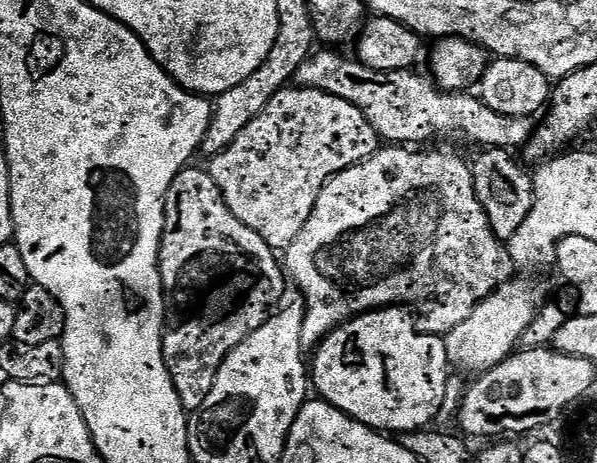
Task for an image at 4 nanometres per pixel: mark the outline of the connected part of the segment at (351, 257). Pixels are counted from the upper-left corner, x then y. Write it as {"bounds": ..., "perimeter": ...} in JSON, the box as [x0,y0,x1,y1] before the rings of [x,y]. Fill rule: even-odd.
{"bounds":[283,146,515,345],"perimeter":[[[405,146],[382,147],[371,159],[340,172],[319,194],[319,202],[315,202],[315,210],[311,214],[311,218],[307,218],[307,226],[303,226],[303,230],[299,232],[299,238],[295,238],[295,242],[283,256],[283,264],[292,283],[294,280],[298,290],[305,295],[302,345],[319,345],[330,332],[336,331],[337,328],[348,324],[350,320],[354,320],[356,316],[361,316],[365,312],[376,312],[378,308],[410,306],[409,304],[429,304],[432,300],[437,300],[438,329],[436,328],[436,331],[447,334],[455,326],[459,326],[459,322],[466,320],[488,296],[505,283],[507,280],[505,272],[512,273],[514,271],[515,267],[506,245],[493,233],[487,222],[487,214],[475,192],[472,167],[468,163],[464,164],[457,156],[447,156],[443,152],[425,151],[429,150],[410,150]]]}

